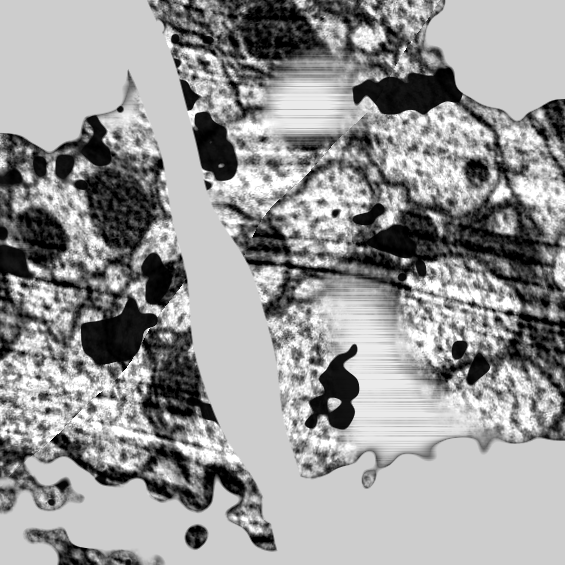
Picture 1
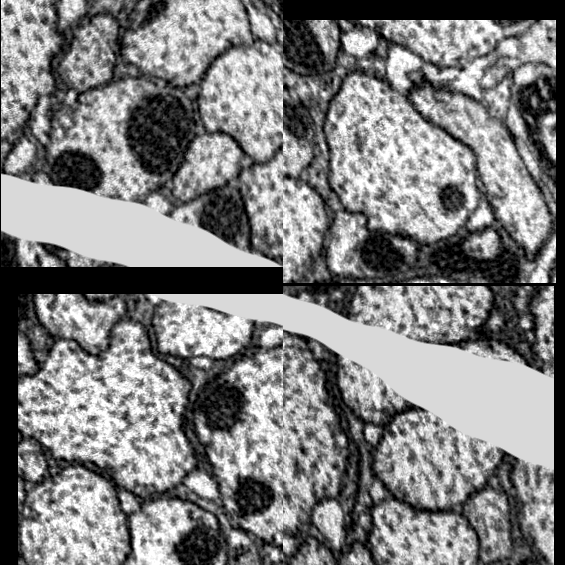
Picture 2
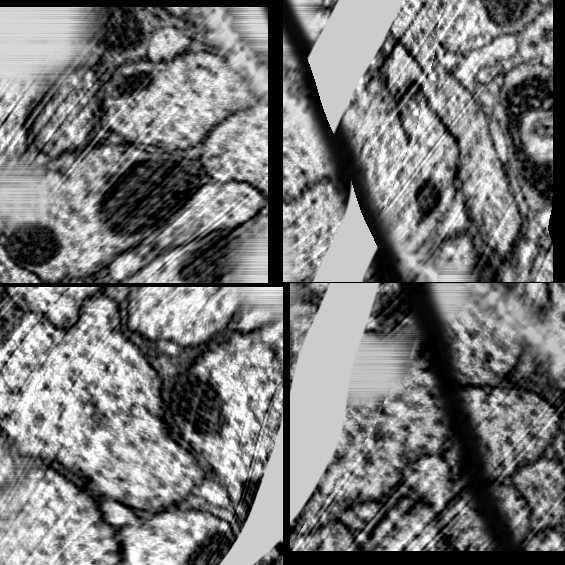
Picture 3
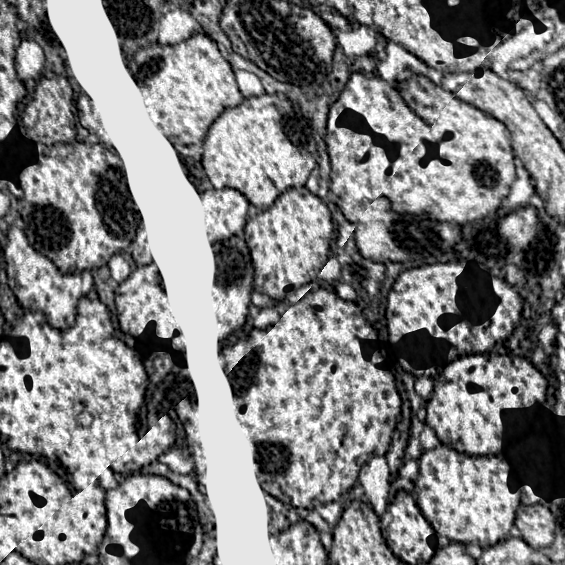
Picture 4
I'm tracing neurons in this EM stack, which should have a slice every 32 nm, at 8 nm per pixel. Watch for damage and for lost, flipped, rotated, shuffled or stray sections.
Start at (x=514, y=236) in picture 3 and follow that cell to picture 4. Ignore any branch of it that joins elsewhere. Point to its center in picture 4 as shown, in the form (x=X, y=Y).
(x=555, y=179)

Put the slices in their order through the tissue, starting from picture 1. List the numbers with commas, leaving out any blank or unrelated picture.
1, 2, 3, 4

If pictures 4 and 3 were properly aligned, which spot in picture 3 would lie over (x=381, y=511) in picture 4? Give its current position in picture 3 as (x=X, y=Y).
(x=441, y=508)

